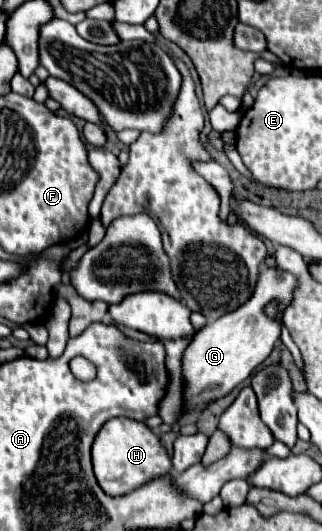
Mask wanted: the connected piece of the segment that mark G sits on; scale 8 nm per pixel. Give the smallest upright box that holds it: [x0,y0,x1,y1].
[183,266,299,412]

